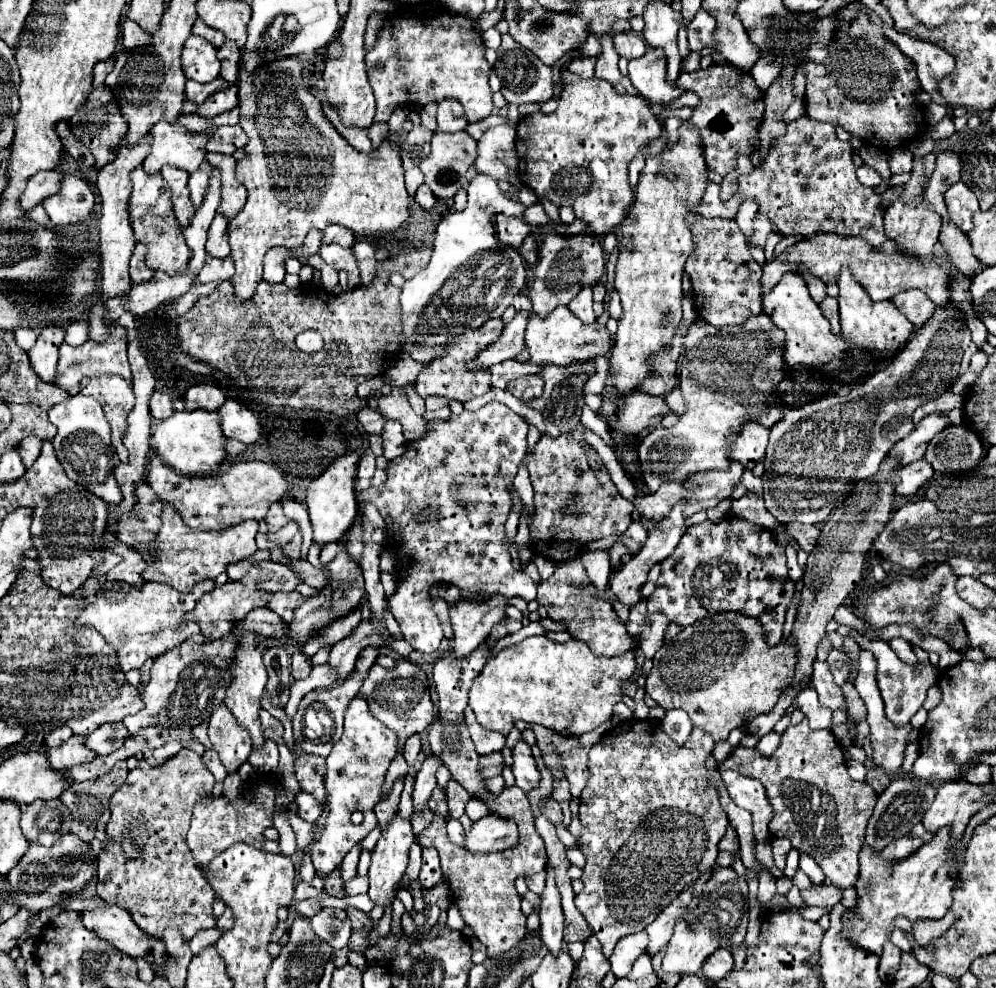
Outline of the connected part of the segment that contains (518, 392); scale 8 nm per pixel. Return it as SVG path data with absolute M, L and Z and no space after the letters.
M525 375L511 381L509 391L524 401L537 399L543 395L543 379L539 375Z

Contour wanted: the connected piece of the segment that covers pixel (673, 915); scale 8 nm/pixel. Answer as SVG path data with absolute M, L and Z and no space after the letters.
M689 885L687 889L683 889L683 891L671 901L671 905L665 907L665 909L659 913L659 917L657 917L651 925L645 927L645 931L649 933L649 939L651 939L651 943L649 943L649 947L647 947L647 953L649 953L649 955L655 955L661 947L667 945L667 941L669 941L671 935L673 935L673 927L675 927L677 919L683 915L683 911L685 911L687 903L691 901L691 897L693 897L693 885Z

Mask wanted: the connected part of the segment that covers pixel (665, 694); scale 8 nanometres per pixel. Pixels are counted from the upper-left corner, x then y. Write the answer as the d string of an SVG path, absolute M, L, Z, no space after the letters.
M715 613L715 615L711 615L711 617L705 617L705 619L695 621L693 625L683 627L683 631L681 631L679 635L675 635L675 637L669 639L669 641L665 641L663 647L655 653L655 657L653 657L653 669L651 669L653 673L651 673L651 675L647 677L647 681L645 681L645 693L647 693L653 701L657 701L661 707L665 707L665 709L683 709L683 711L689 715L689 719L693 721L693 727L701 727L701 729L703 729L705 733L709 733L715 741L727 739L727 735L729 735L731 729L743 727L749 719L753 719L753 717L757 717L757 715L761 715L761 713L769 713L769 711L775 707L781 691L783 691L785 687L789 687L791 681L793 681L793 677L795 677L795 665L797 665L795 637L793 637L793 635L783 637L777 645L771 647L771 645L767 643L767 637L765 637L763 631L765 631L765 629L761 627L759 621L755 621L753 617L745 617L743 613Z

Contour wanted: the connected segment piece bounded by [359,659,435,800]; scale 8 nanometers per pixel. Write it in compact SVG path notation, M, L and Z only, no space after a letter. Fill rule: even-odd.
M399 659L393 669L385 669L385 667L375 663L371 667L371 671L369 671L369 677L363 681L363 687L361 687L359 693L369 701L371 715L377 717L381 723L385 723L389 729L393 729L397 733L397 737L399 737L399 751L397 751L395 758L391 762L382 786L382 800L384 800L392 789L393 781L397 777L403 777L408 771L408 765L403 756L405 741L413 733L425 731L435 719L429 681L427 681L425 671L419 665L415 665L415 663L407 661L407 659Z

